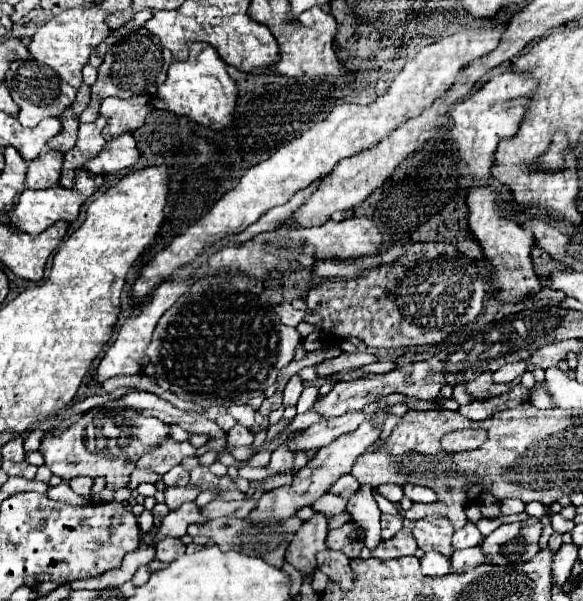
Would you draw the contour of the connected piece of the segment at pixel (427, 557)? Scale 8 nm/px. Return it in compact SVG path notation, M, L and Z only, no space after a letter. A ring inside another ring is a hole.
M434 551L424 553L424 557L420 559L420 565L422 565L422 573L430 575L430 577L444 577L444 575L452 573L450 559L442 557L440 553L434 553Z

